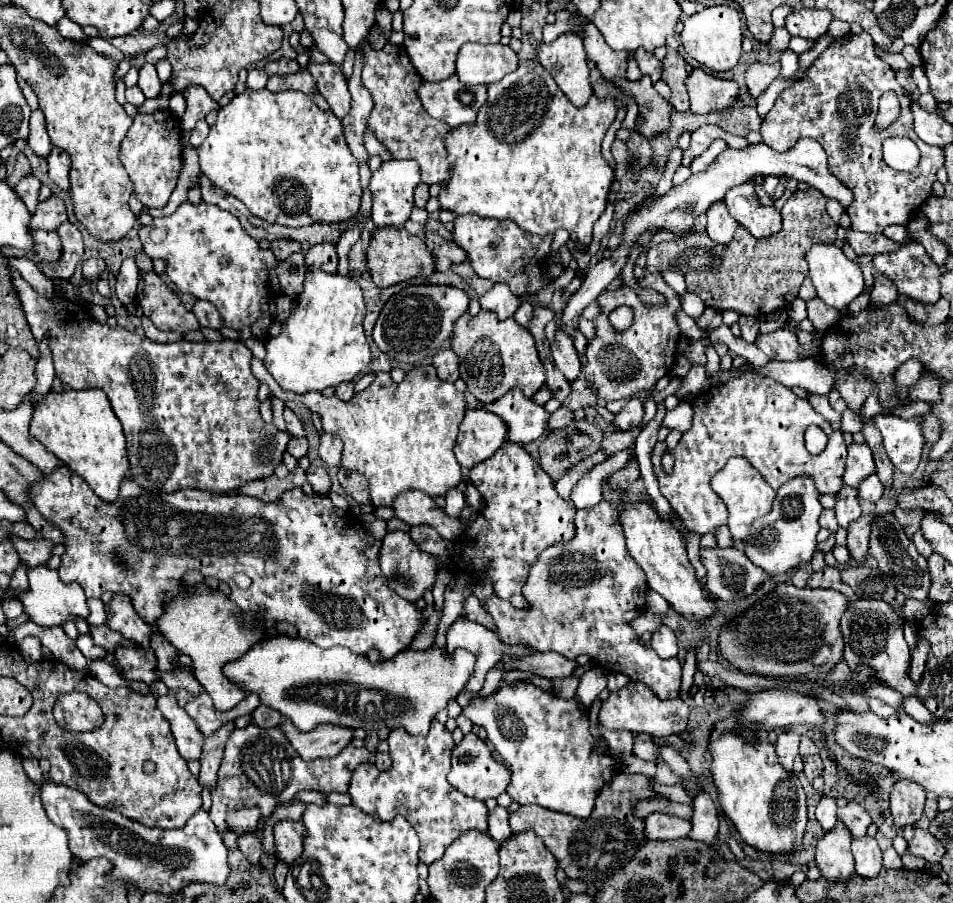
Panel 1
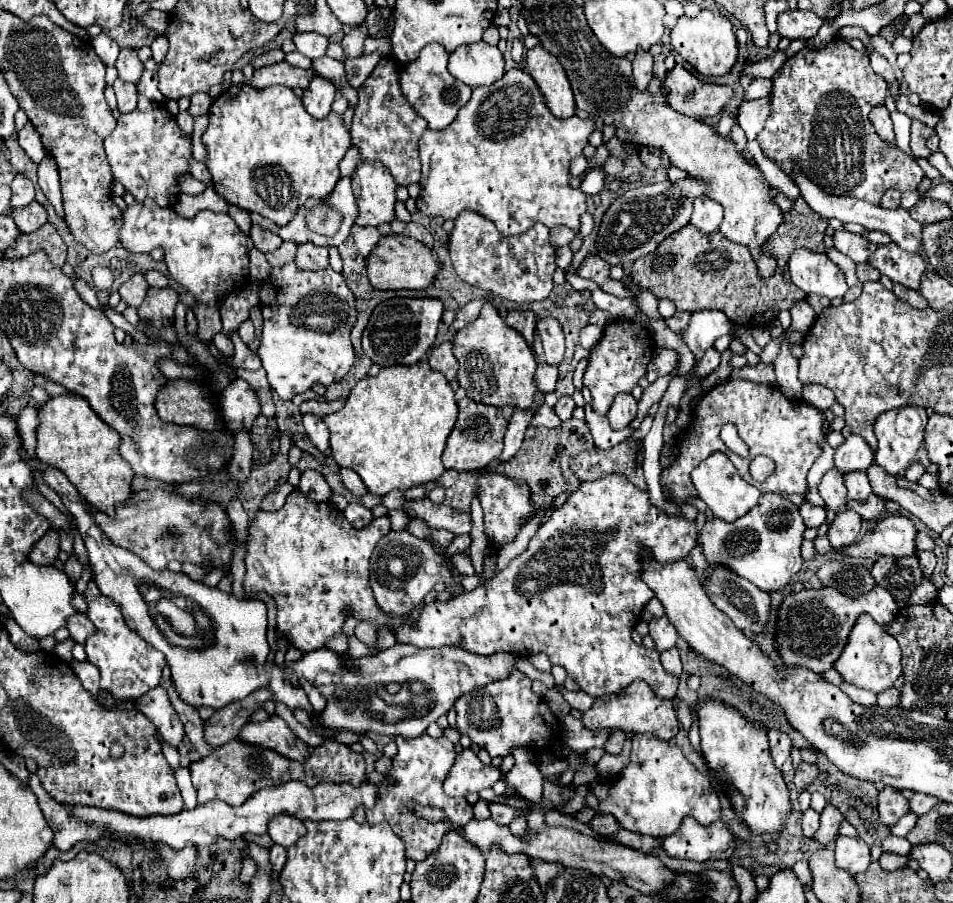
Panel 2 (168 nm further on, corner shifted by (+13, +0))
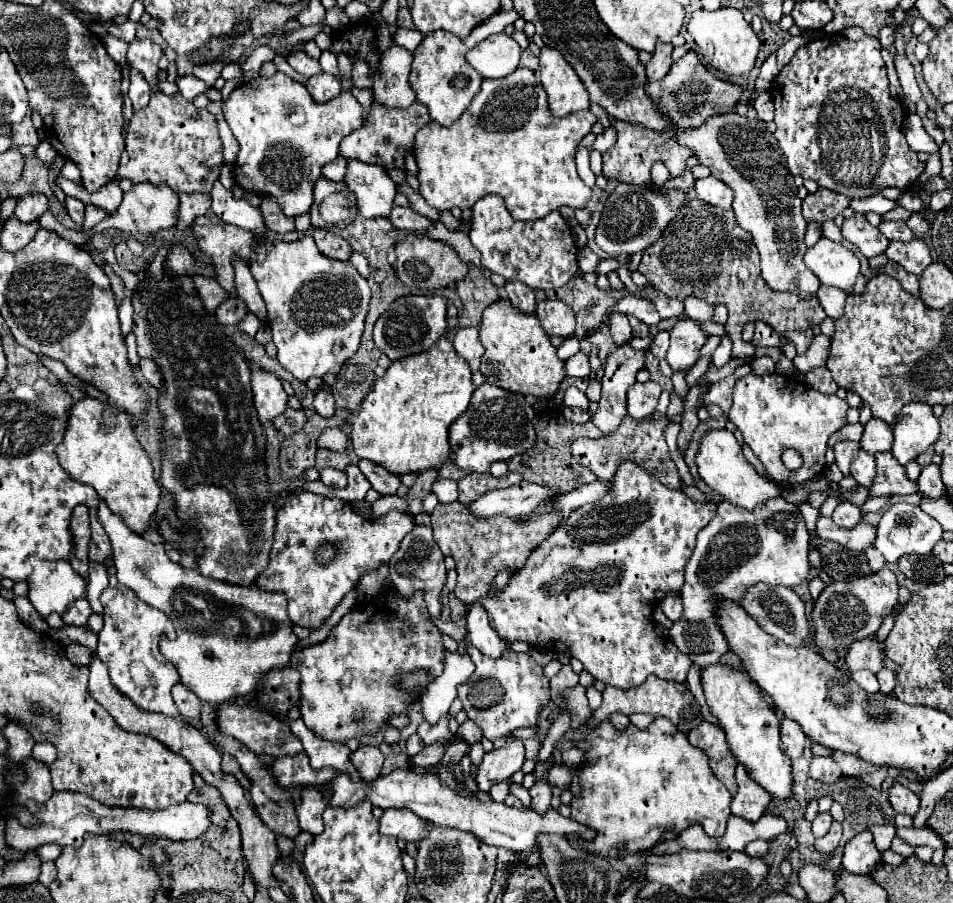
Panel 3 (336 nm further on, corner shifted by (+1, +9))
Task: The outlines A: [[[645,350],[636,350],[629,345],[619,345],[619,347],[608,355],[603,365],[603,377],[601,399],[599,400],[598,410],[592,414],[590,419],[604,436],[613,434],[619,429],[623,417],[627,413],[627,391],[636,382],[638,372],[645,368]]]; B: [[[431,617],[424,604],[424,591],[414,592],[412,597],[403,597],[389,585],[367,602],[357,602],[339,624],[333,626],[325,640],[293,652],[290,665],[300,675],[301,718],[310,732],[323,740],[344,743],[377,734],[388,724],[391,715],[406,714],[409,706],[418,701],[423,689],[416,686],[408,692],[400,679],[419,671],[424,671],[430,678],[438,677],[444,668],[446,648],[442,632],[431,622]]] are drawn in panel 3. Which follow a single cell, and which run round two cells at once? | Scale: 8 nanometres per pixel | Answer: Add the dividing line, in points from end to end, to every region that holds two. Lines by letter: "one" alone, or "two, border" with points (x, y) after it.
A: one
B: one

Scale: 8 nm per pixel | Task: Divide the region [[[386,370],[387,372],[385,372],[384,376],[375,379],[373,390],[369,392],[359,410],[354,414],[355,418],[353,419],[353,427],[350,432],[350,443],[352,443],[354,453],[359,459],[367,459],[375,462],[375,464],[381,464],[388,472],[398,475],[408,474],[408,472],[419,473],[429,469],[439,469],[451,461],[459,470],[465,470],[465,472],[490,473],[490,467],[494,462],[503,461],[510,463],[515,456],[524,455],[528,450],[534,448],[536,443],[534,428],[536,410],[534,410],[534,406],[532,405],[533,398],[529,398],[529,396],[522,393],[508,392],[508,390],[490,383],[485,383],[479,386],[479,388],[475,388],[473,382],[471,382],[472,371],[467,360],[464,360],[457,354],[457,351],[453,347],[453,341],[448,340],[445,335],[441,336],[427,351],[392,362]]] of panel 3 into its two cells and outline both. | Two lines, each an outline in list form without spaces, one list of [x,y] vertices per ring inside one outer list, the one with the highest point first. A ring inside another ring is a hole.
[[[444,335],[427,351],[392,362],[386,370],[384,376],[375,379],[373,390],[354,414],[350,443],[356,456],[381,464],[388,472],[398,475],[439,469],[451,462],[449,426],[467,410],[476,390],[467,360],[457,354],[453,341]]]
[[[485,383],[473,391],[472,398],[467,410],[449,426],[449,446],[451,446],[452,462],[459,470],[465,472],[490,473],[490,467],[494,462],[510,463],[512,458],[524,455],[534,448],[536,433],[534,418],[536,410],[532,405],[533,398],[517,392],[508,392],[504,388]]]

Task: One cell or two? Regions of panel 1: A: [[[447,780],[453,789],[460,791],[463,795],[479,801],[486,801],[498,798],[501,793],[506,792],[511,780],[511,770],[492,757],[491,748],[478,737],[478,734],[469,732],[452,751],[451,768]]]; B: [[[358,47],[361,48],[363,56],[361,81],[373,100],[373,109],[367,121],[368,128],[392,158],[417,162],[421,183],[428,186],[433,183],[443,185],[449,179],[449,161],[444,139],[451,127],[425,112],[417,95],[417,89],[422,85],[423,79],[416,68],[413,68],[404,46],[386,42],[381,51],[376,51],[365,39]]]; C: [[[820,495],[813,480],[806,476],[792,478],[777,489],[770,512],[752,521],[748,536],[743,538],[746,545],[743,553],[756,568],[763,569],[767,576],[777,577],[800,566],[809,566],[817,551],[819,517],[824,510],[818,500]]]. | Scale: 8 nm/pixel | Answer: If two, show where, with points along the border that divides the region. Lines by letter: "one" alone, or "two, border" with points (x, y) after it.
A: one
B: one
C: one

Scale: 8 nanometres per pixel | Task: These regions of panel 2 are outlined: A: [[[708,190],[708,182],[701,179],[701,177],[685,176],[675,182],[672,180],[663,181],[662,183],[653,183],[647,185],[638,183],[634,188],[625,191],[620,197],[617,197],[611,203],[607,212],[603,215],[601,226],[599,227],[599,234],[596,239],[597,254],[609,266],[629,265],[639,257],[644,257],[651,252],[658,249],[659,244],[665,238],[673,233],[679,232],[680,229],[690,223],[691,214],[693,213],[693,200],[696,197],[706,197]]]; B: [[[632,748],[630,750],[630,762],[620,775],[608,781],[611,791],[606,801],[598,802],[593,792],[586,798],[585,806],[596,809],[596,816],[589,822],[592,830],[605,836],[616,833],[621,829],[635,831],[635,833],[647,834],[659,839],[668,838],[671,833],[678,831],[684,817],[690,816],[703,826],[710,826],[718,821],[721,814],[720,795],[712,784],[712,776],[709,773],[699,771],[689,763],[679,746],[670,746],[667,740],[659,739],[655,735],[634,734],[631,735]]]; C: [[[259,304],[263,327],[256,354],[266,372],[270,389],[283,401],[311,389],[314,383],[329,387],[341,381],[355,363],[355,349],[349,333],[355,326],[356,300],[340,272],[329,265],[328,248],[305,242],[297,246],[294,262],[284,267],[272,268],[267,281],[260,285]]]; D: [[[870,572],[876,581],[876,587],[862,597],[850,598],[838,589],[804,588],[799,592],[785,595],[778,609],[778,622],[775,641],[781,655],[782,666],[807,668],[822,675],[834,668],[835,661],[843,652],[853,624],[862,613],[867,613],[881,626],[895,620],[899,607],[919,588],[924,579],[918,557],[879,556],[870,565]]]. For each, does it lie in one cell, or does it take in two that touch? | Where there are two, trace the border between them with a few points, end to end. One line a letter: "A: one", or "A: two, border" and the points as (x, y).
A: one
B: two, border (596, 814), (608, 812), (620, 827)
C: two, border (294, 261), (294, 264), (300, 269), (317, 270), (330, 266)
D: two, border (876, 584), (881, 585), (899, 606)

